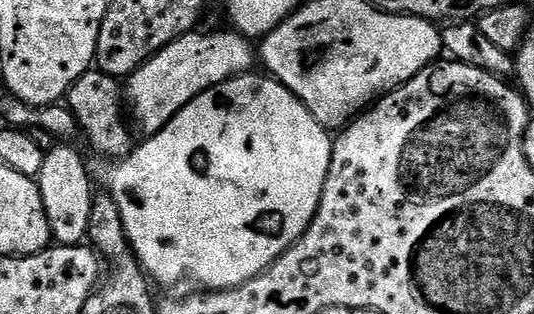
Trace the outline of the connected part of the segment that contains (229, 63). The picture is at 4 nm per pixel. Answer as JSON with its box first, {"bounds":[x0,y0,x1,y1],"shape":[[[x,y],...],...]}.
{"bounds":[126,30,254,137],"shape":[[[193,30],[187,32],[185,36],[179,36],[127,77],[126,108],[130,113],[131,123],[137,129],[140,127],[145,137],[163,130],[186,105],[194,102],[194,98],[198,98],[198,94],[253,71],[254,48],[253,45],[252,48],[248,45],[251,44],[249,37],[241,36],[235,30],[200,31]]]}

